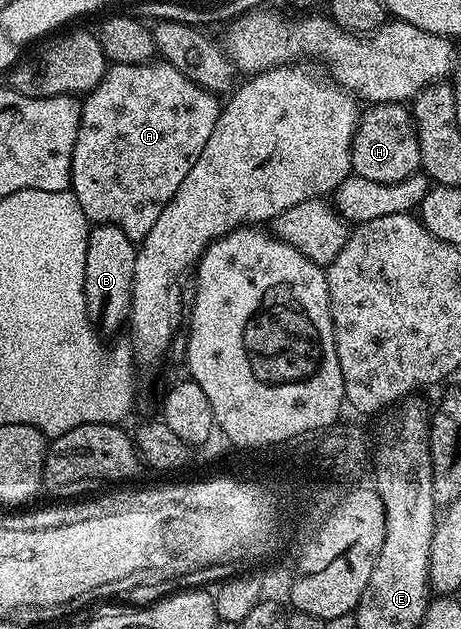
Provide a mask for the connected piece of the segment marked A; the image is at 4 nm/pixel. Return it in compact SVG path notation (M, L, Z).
M151 59L143 65L111 64L102 82L85 94L80 115L80 131L76 147L72 147L70 189L80 203L86 220L94 225L115 225L136 243L142 242L152 231L160 211L168 207L176 187L184 183L192 163L200 159L200 151L212 136L212 127L220 112L215 94L197 85L188 75L176 71L167 61Z

